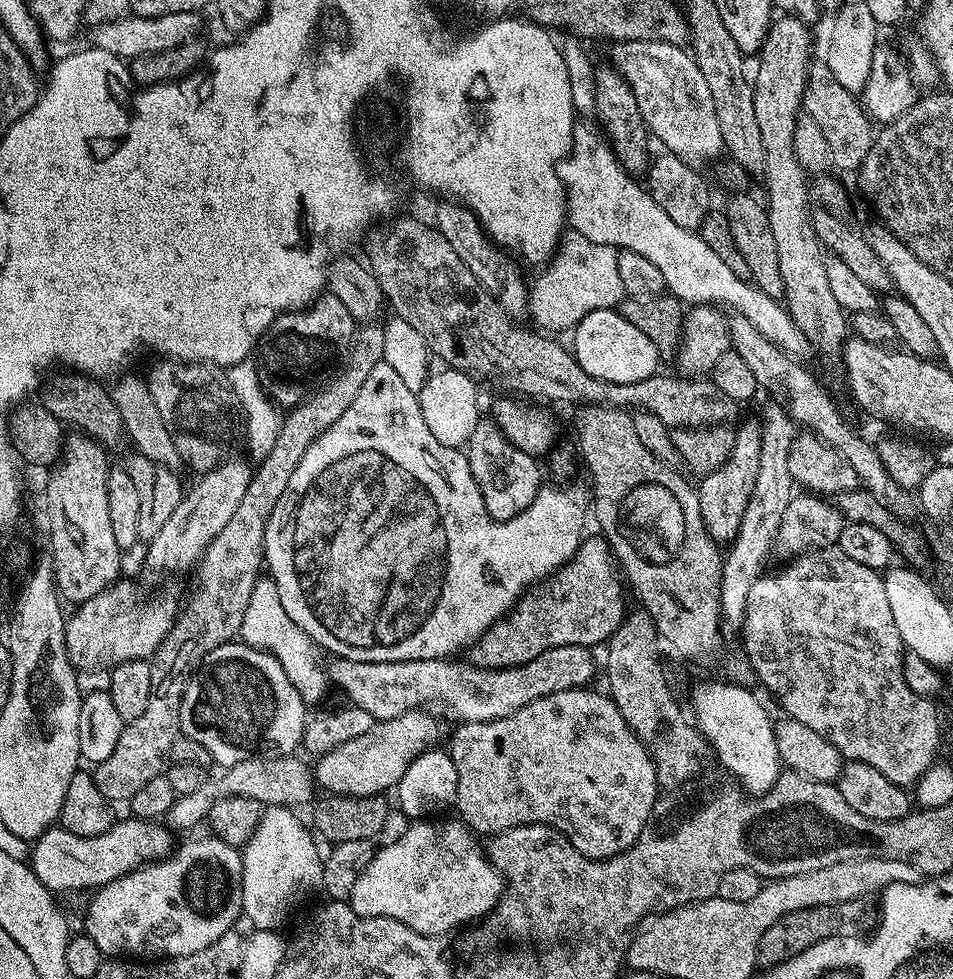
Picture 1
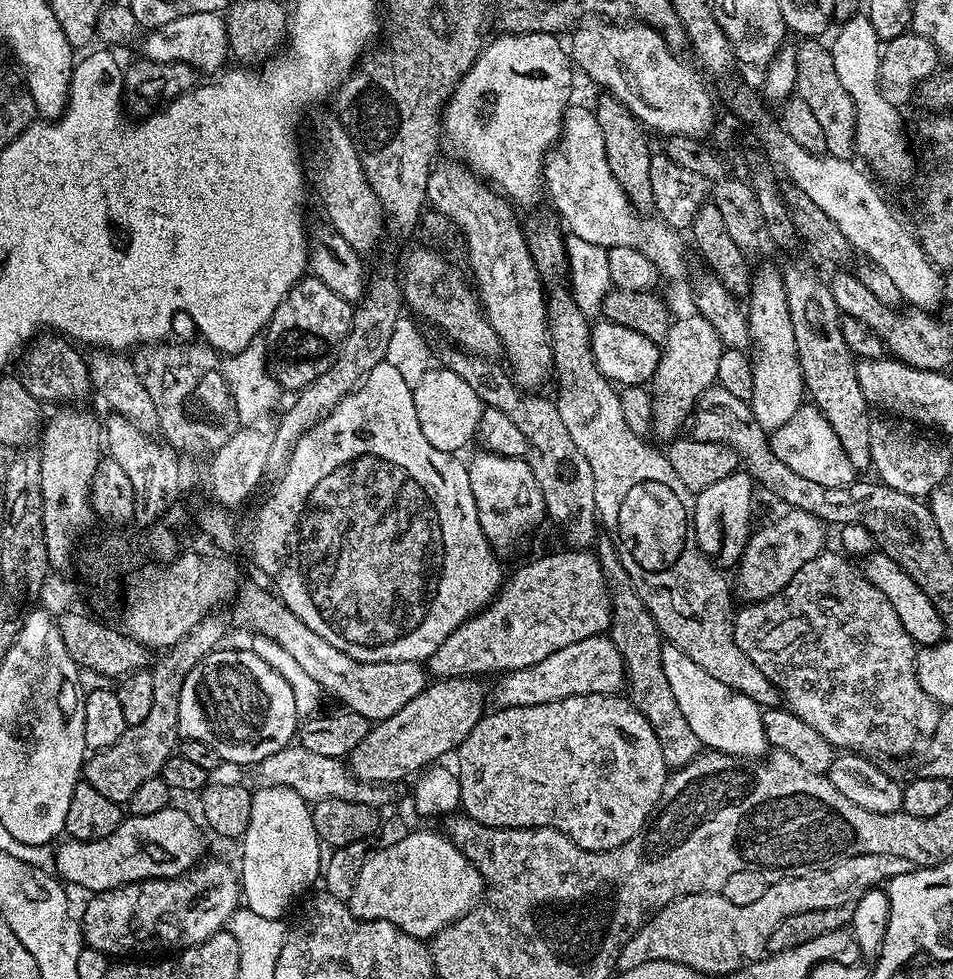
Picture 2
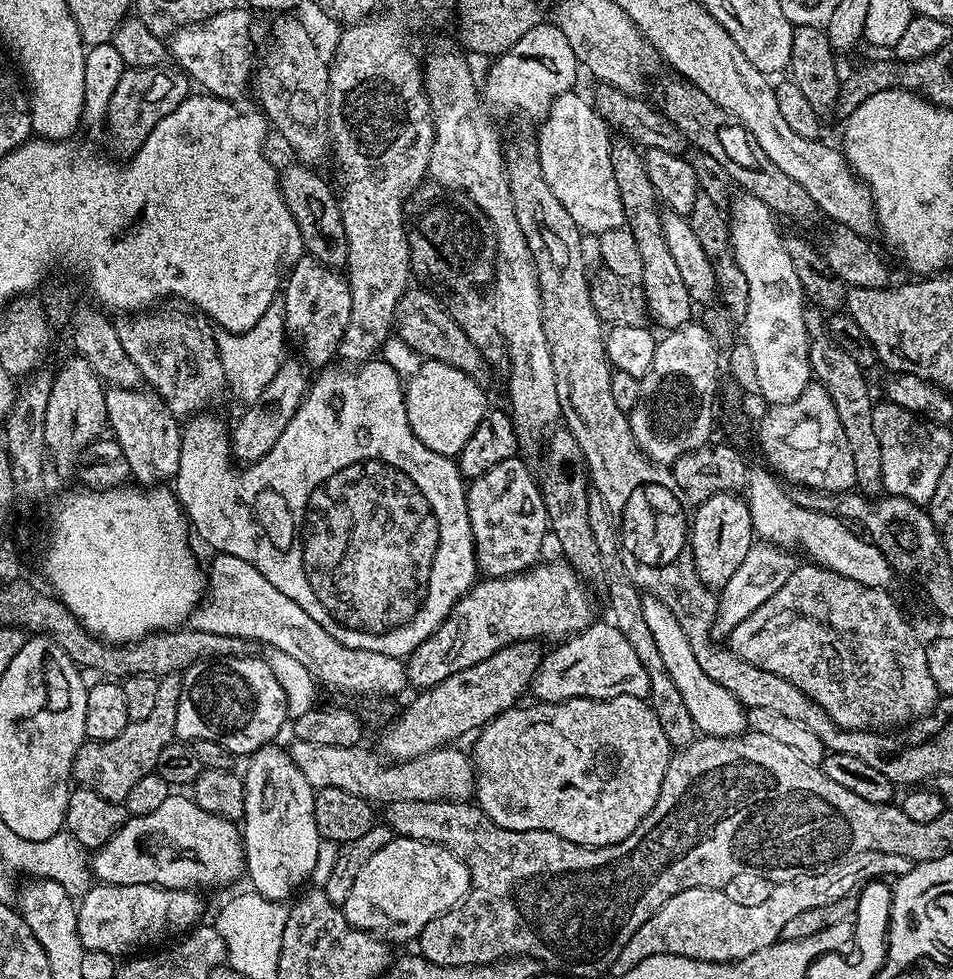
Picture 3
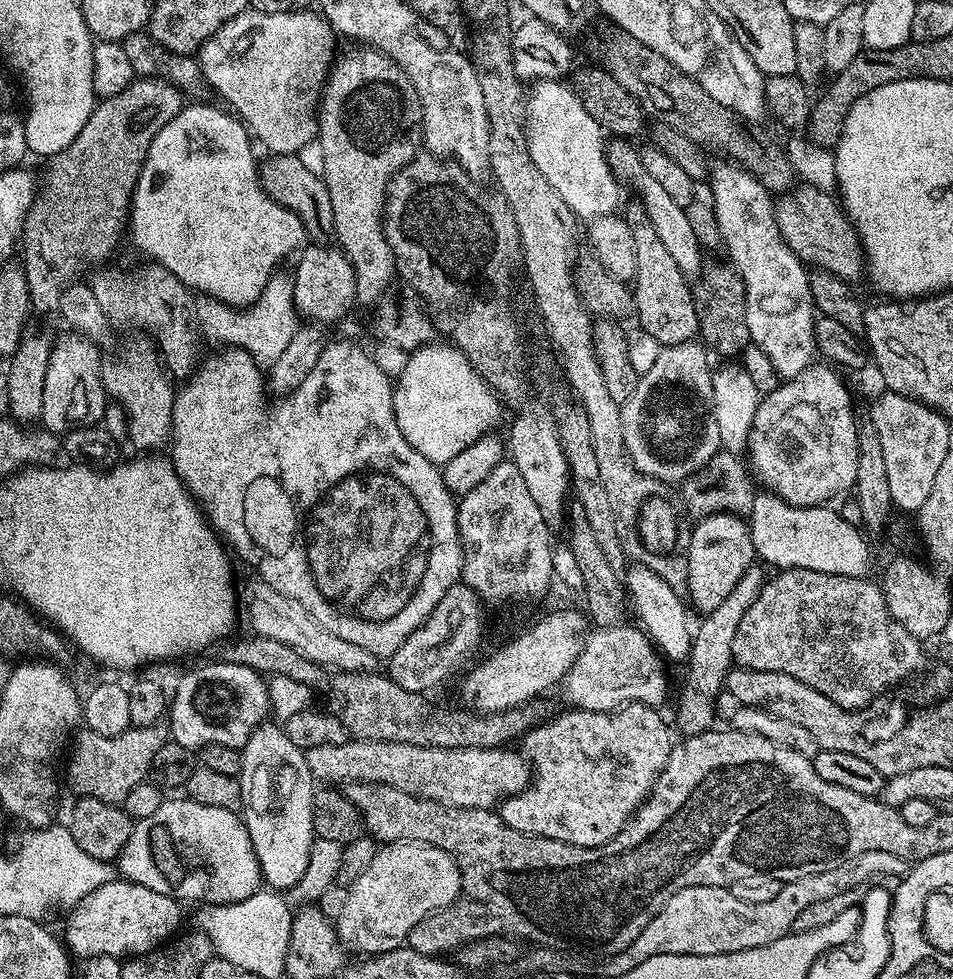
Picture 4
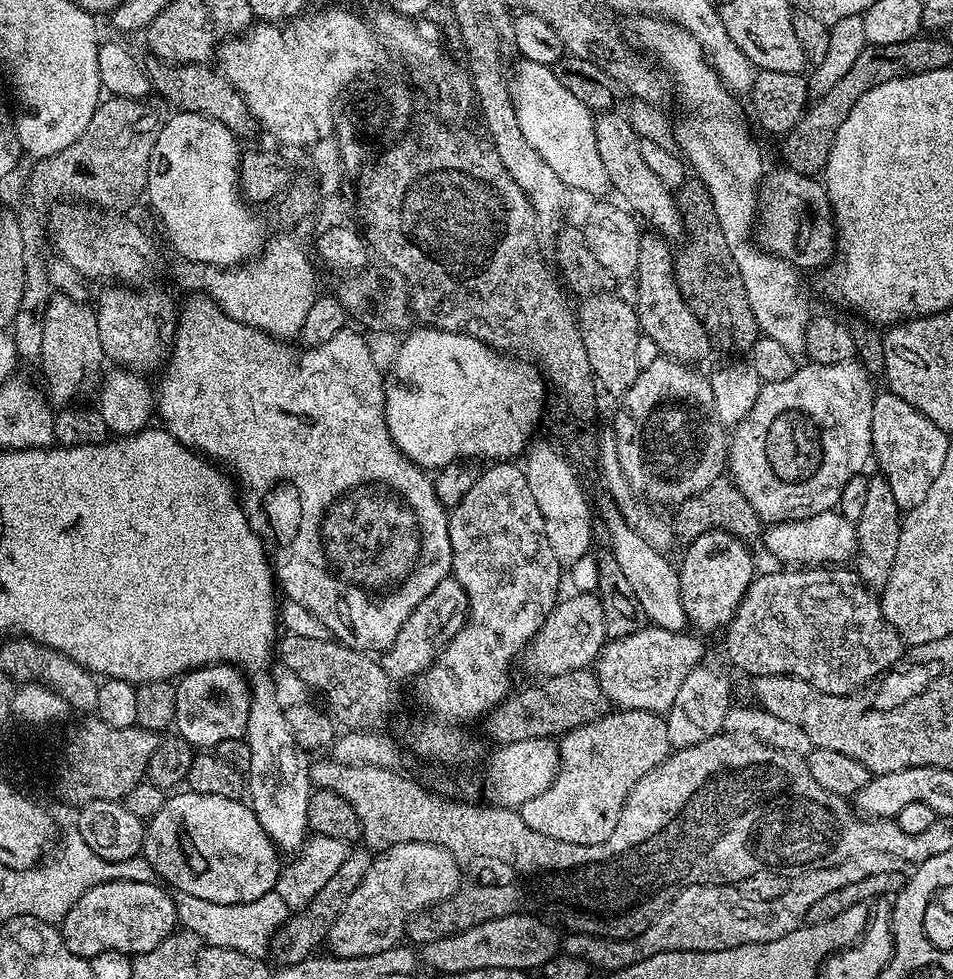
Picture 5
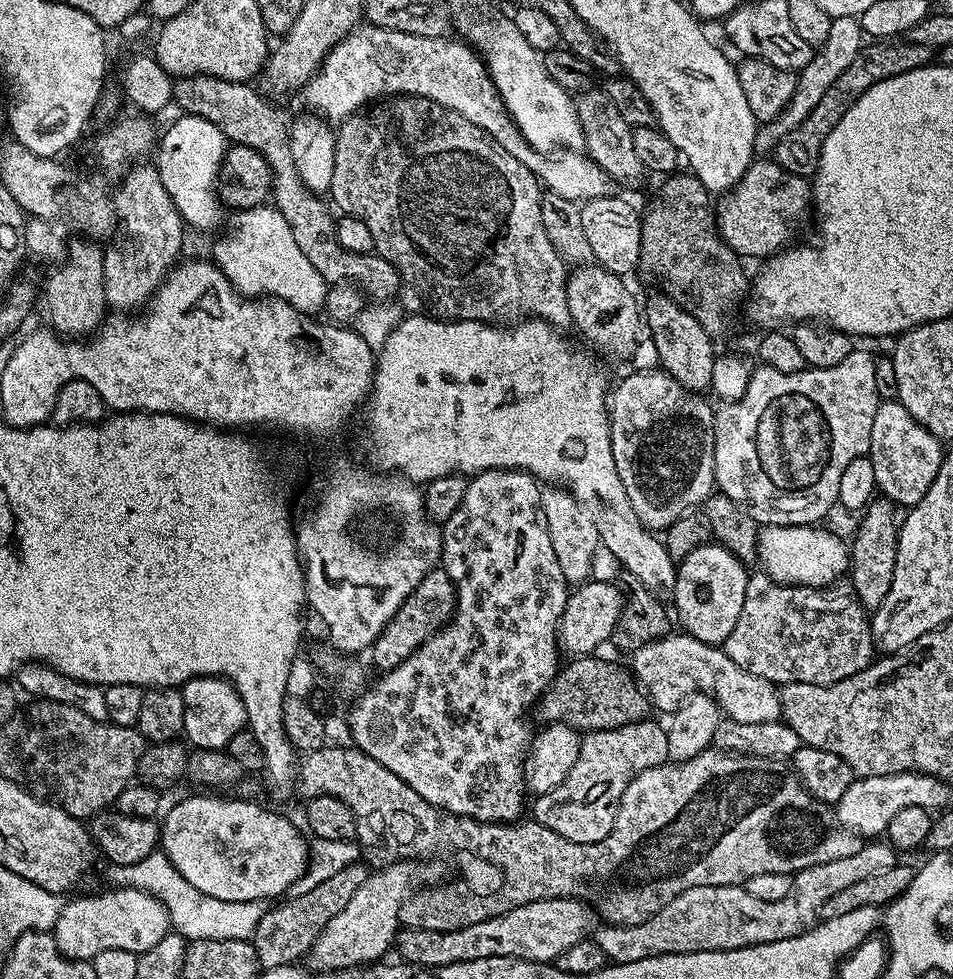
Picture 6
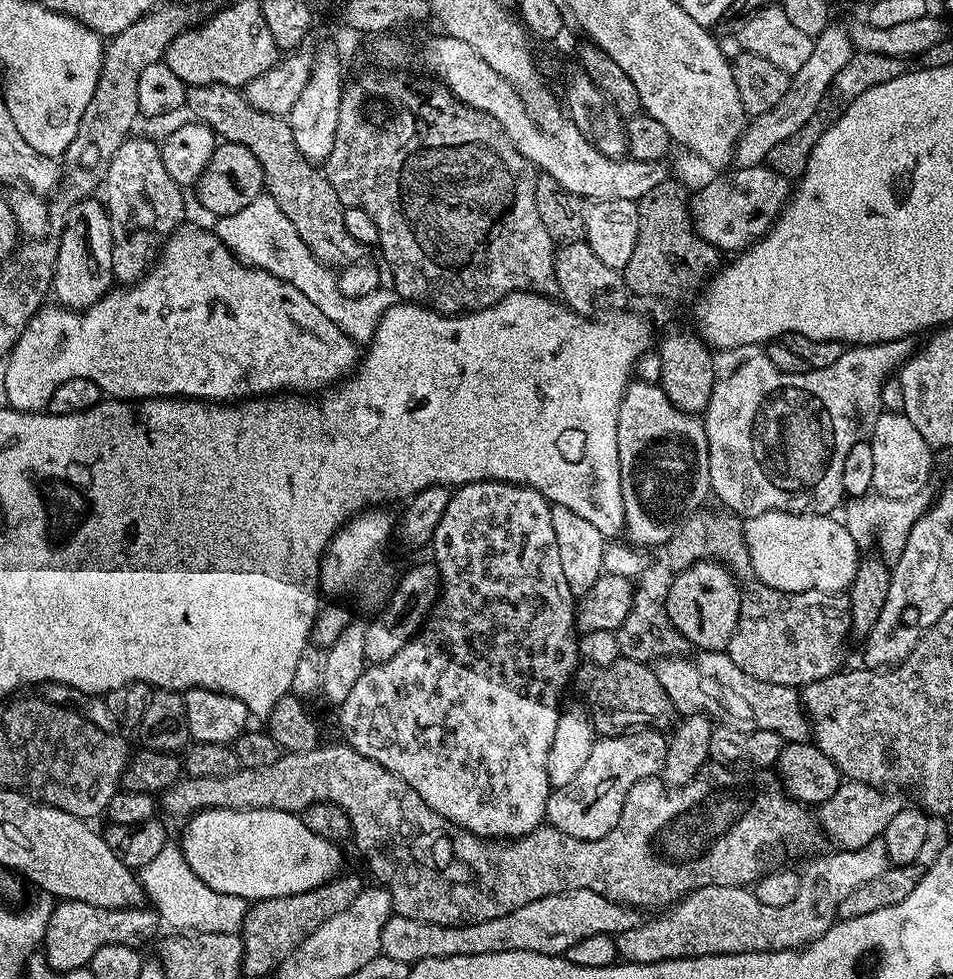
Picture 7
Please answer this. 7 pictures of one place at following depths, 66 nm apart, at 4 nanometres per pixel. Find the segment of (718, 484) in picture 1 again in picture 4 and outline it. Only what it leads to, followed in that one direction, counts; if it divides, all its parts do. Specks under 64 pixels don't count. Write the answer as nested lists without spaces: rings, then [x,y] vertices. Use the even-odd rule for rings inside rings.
[[[716,512],[712,516],[703,517],[699,521],[700,524],[692,532],[692,541],[688,544],[688,572],[686,568],[686,584],[688,580],[688,596],[692,599],[691,607],[697,608],[700,614],[713,612],[718,606],[722,606],[722,602],[726,599],[726,594],[730,594],[730,590],[734,590],[734,586],[738,586],[738,578],[742,578],[742,574],[746,569],[753,567],[754,561],[757,559],[754,550],[754,542],[752,541],[752,529],[741,517],[730,512]]]

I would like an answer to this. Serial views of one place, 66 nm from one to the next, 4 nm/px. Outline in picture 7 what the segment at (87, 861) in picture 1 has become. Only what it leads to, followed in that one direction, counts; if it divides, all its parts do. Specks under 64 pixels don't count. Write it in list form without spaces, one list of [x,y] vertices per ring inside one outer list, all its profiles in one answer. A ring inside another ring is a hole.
[[[207,808],[187,817],[184,837],[178,840],[186,862],[206,886],[222,894],[234,894],[249,902],[302,894],[335,880],[340,868],[341,845],[326,842],[318,834],[306,830],[299,815],[273,808]]]

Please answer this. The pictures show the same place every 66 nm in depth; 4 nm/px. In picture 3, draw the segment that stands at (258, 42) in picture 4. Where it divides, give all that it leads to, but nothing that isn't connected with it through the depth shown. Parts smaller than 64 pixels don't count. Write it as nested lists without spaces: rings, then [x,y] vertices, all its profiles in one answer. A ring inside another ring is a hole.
[[[237,6],[222,14],[214,14],[209,20],[201,20],[198,24],[186,24],[173,32],[170,37],[170,56],[180,63],[179,71],[189,81],[201,84],[203,91],[209,96],[218,96],[221,100],[239,101],[240,95],[250,88],[250,72],[248,76],[248,31],[252,28],[253,13],[247,7]]]

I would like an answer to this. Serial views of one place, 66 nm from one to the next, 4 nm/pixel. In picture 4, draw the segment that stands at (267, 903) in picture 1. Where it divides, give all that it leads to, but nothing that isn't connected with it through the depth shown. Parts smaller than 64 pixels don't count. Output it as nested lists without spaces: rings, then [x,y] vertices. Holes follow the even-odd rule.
[[[265,722],[260,725],[260,730],[255,732],[248,741],[245,742],[240,753],[242,758],[242,766],[240,767],[239,782],[242,790],[242,798],[240,799],[240,808],[242,809],[242,819],[246,830],[250,834],[250,842],[254,846],[254,854],[260,863],[260,874],[263,883],[272,890],[287,890],[298,884],[302,876],[306,873],[307,863],[310,862],[311,846],[314,839],[314,822],[312,821],[312,794],[314,791],[314,777],[310,766],[304,757],[305,749],[294,746],[294,742],[290,742],[290,738],[284,733],[283,727],[276,722]]]

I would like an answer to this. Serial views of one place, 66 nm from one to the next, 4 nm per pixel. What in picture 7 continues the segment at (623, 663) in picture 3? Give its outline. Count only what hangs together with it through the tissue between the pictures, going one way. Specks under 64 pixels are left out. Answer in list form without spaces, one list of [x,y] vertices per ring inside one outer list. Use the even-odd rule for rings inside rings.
[[[697,651],[693,660],[687,655],[665,658],[655,665],[662,689],[680,714],[700,714],[729,728],[743,732],[773,732],[785,742],[804,742],[810,736],[810,720],[802,707],[802,696],[795,688],[762,682],[746,670],[738,670],[727,651]]]

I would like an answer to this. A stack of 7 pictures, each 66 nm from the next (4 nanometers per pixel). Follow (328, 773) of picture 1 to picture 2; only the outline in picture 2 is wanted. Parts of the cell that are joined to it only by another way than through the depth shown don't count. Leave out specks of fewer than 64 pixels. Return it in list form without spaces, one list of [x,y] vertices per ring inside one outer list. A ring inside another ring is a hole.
[[[465,674],[462,676],[454,676],[451,678],[436,678],[431,681],[418,694],[418,698],[410,698],[410,702],[406,702],[406,706],[402,706],[402,710],[398,710],[398,714],[394,714],[385,720],[377,720],[371,725],[366,734],[366,738],[362,738],[362,742],[358,742],[358,746],[350,757],[350,771],[352,775],[357,776],[359,780],[365,780],[371,784],[383,784],[385,786],[395,785],[395,780],[404,780],[407,776],[415,777],[421,770],[435,765],[437,762],[443,761],[443,756],[455,753],[456,749],[460,747],[461,742],[468,737],[470,730],[474,730],[474,726],[480,720],[481,716],[485,715],[486,707],[484,708],[484,688],[476,680],[471,680],[471,675]]]

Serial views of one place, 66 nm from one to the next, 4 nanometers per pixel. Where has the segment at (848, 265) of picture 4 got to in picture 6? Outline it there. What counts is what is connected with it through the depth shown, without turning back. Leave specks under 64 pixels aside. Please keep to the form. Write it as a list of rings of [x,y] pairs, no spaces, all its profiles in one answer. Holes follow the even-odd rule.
[[[756,158],[732,191],[715,201],[714,211],[716,231],[739,257],[775,256],[797,239],[796,231],[807,220],[809,223],[814,212],[812,186],[809,177],[782,170],[776,159]]]

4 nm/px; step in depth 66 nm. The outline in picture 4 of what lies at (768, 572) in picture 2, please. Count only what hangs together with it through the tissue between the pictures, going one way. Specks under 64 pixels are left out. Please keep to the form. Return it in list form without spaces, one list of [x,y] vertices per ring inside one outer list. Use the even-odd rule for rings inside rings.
[[[753,566],[738,578],[738,586],[726,594],[722,606],[718,606],[713,612],[707,613],[700,625],[695,625],[692,637],[692,655],[686,662],[688,677],[684,680],[684,689],[680,692],[680,705],[676,708],[675,727],[681,728],[684,734],[693,736],[699,732],[707,732],[713,727],[712,707],[716,704],[716,695],[725,687],[729,670],[733,667],[732,647],[734,646],[734,634],[738,632],[738,622],[750,610],[750,606],[758,598],[758,594],[766,583],[765,569]]]

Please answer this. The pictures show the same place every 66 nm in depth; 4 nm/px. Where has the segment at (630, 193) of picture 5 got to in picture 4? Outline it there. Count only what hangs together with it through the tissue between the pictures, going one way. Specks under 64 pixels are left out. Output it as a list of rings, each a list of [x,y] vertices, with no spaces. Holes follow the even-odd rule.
[[[612,138],[607,141],[606,155],[608,165],[612,167],[613,176],[625,185],[628,183],[637,192],[633,193],[638,197],[640,205],[644,208],[644,213],[650,218],[650,223],[654,225],[658,239],[666,245],[667,252],[674,258],[678,270],[682,270],[682,274],[686,277],[699,277],[705,253],[702,251],[697,235],[694,234],[693,227],[690,226],[686,208],[678,206],[678,202],[674,202],[674,198],[670,198],[670,194],[666,194],[662,185],[647,172],[646,166],[642,166],[640,148],[632,144],[634,144],[633,141],[628,138]]]

